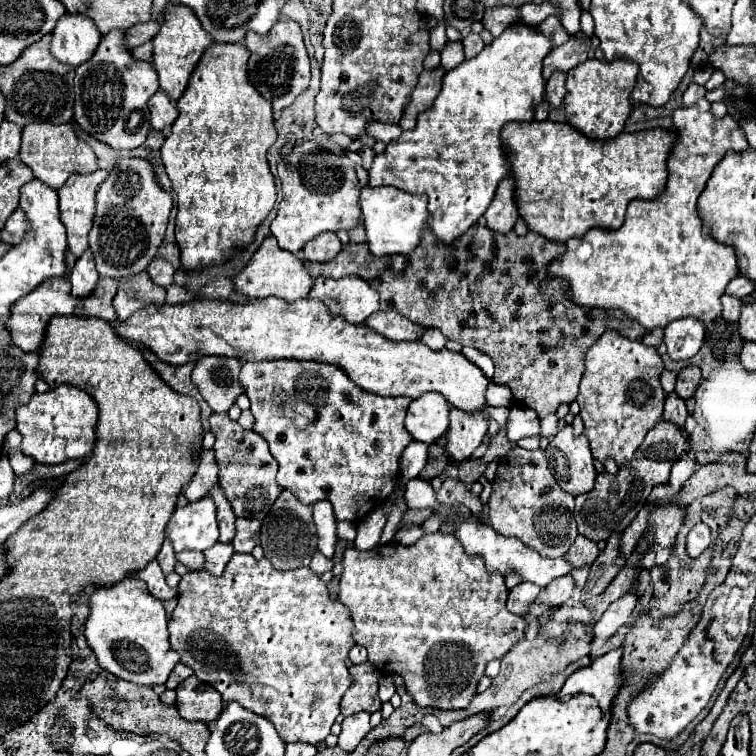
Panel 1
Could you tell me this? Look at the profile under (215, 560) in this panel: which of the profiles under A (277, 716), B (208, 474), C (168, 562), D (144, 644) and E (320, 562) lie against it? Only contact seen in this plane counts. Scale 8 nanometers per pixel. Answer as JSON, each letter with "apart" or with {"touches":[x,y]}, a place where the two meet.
{"A":{"touches":[222,572]},"B":"apart","C":"apart","D":"apart","E":"apart"}

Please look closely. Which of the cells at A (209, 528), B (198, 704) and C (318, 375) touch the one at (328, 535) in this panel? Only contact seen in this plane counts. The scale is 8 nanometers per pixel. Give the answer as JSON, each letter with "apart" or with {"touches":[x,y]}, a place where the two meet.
{"A":"apart","B":"apart","C":{"touches":[331,506]}}

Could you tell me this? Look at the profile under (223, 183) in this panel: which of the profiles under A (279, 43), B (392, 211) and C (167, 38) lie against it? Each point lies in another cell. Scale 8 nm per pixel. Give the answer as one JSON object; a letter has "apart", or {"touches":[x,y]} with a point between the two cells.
{"A":{"touches":[250,82]},"B":"apart","C":{"touches":[193,71]}}

